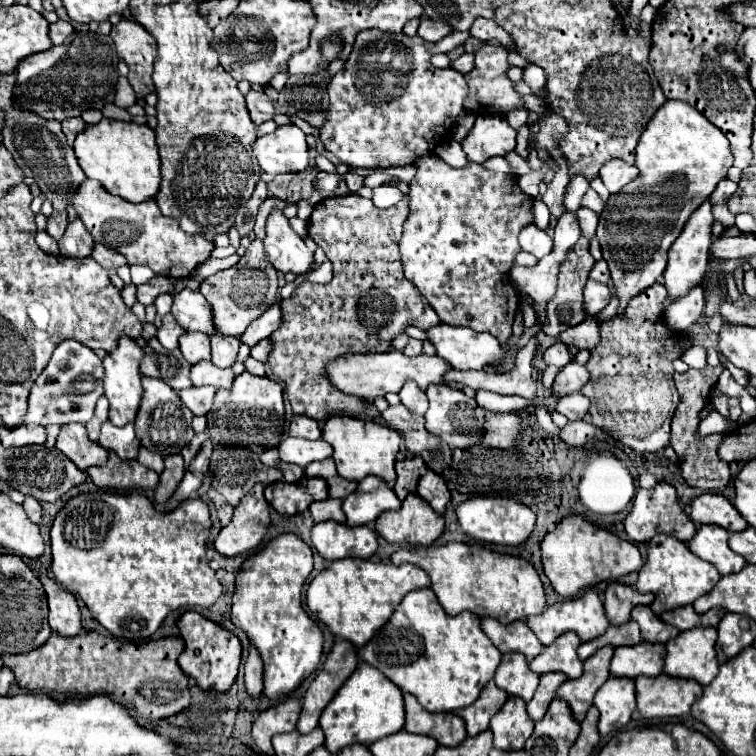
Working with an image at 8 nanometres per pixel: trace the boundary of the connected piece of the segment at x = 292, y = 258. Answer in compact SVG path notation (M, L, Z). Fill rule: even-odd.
M273 210L267 220L267 236L265 236L265 254L269 262L279 272L293 272L303 276L309 272L313 262L313 252L305 246L305 242L291 228L289 218L283 210Z

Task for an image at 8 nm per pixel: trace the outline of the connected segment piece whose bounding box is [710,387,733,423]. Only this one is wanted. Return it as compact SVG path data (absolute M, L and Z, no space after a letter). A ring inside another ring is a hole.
M716 387L714 389L714 393L710 399L710 402L715 405L715 407L723 417L727 418L729 422L733 423L729 416L728 400L729 397L721 393L721 391Z

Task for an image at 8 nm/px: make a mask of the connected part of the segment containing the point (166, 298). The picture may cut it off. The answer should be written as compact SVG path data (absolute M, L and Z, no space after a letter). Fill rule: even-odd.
M163 294L155 300L155 306L157 306L157 320L155 320L155 326L159 326L163 322L163 316L171 310L171 294Z

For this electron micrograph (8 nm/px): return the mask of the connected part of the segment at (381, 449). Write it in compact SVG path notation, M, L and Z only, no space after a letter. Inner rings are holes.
M337 414L323 424L323 440L333 446L333 460L337 464L339 476L355 482L367 476L381 476L381 480L387 484L395 482L395 462L397 462L401 438L389 426L363 422L345 414Z

